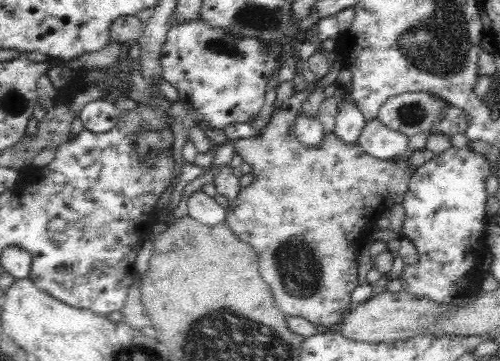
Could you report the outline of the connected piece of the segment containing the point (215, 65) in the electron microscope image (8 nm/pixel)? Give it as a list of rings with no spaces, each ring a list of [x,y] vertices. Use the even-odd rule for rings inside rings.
[[[205,19],[173,25],[166,32],[158,58],[163,71],[161,77],[177,90],[178,102],[183,104],[197,127],[203,129],[206,134],[210,131],[223,133],[235,124],[253,120],[264,106],[268,84],[289,60],[281,39],[263,40],[255,36],[235,35],[223,27],[207,23]]]

